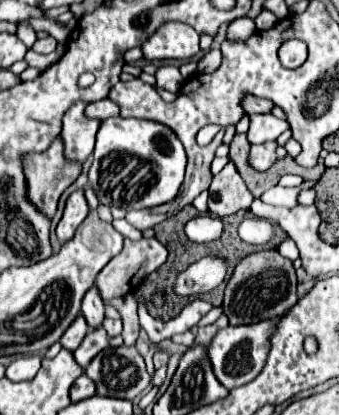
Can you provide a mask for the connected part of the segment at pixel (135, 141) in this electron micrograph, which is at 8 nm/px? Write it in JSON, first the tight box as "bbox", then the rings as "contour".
{"bbox":[88,116,184,210],"contour":[[[114,116],[100,124],[88,180],[100,202],[126,210],[138,210],[172,200],[182,184],[184,168],[184,146],[168,126],[144,118]]]}

